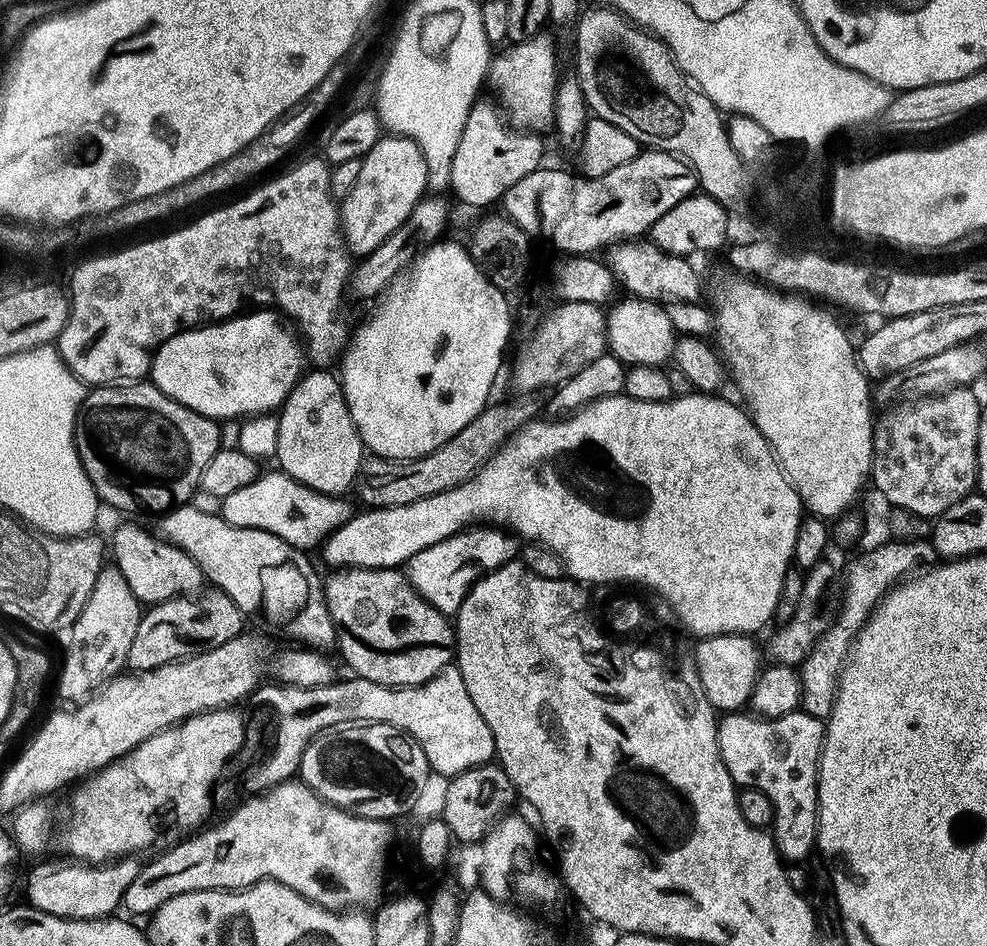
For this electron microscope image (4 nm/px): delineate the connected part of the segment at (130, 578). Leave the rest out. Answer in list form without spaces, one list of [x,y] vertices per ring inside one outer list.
[[[124,524],[112,536],[112,556],[116,559],[113,560],[114,566],[122,570],[122,578],[126,578],[134,598],[138,598],[141,605],[151,606],[172,600],[176,596],[201,591],[205,579],[194,558],[161,538],[155,531],[152,532],[147,532],[136,524]]]

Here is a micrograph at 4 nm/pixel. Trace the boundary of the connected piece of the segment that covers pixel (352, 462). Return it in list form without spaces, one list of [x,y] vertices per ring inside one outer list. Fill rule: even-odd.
[[[308,370],[290,390],[278,409],[278,440],[274,457],[279,471],[310,490],[343,497],[355,485],[366,449],[354,426],[354,418],[344,397],[344,385],[328,370]]]

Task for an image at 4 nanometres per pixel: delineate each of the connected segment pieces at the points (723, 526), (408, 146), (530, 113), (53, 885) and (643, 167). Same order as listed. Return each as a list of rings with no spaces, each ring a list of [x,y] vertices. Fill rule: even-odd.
[[[695,390],[689,391],[689,396],[680,396],[680,394],[673,395],[671,400],[663,400],[662,402],[642,402],[638,398],[630,398],[623,394],[618,396],[607,396],[601,400],[596,400],[592,404],[587,404],[585,408],[579,409],[567,418],[537,418],[531,424],[525,424],[513,436],[507,440],[495,452],[490,459],[481,466],[472,479],[467,480],[464,484],[454,486],[445,492],[434,494],[430,498],[422,498],[418,502],[410,502],[406,506],[394,506],[393,508],[368,508],[367,510],[360,510],[353,514],[344,525],[338,529],[334,529],[322,544],[322,551],[324,550],[324,560],[332,570],[339,570],[342,568],[400,568],[407,565],[410,558],[414,558],[414,554],[418,554],[422,550],[426,550],[426,546],[434,546],[438,542],[442,542],[446,538],[456,536],[460,532],[465,531],[469,526],[475,525],[477,522],[495,522],[500,526],[507,526],[517,537],[523,538],[528,542],[539,542],[544,544],[550,550],[554,550],[562,558],[567,575],[575,578],[580,582],[587,582],[592,586],[604,586],[609,582],[608,580],[637,580],[640,584],[645,584],[648,588],[653,588],[660,596],[665,596],[668,599],[667,603],[676,615],[679,616],[681,625],[689,633],[695,634],[697,637],[703,638],[706,636],[722,636],[725,632],[739,632],[741,634],[756,634],[756,631],[763,626],[767,620],[771,621],[776,614],[776,607],[778,606],[778,594],[782,590],[782,578],[786,574],[786,570],[793,563],[793,552],[795,550],[795,539],[798,538],[798,530],[800,521],[802,519],[802,505],[800,503],[800,495],[794,490],[794,486],[788,481],[788,477],[784,475],[784,470],[780,466],[780,461],[776,459],[776,454],[766,442],[766,438],[758,430],[758,426],[753,422],[752,417],[748,415],[747,411],[739,403],[731,404],[728,400],[723,400],[723,395],[709,394],[706,392],[698,392]]]
[[[395,134],[385,135],[379,139],[375,146],[363,156],[361,170],[359,171],[358,180],[350,194],[339,205],[340,213],[340,230],[344,234],[344,242],[348,246],[349,253],[353,257],[363,258],[369,256],[414,210],[414,206],[420,200],[423,200],[428,192],[428,171],[426,170],[426,158],[418,145],[410,139],[409,136],[397,136]]]
[[[541,32],[522,43],[512,44],[489,61],[486,80],[496,90],[497,101],[507,121],[517,129],[543,132],[550,128],[555,108],[555,93],[560,79],[558,54],[553,38]]]
[[[121,858],[106,864],[67,862],[57,868],[40,864],[28,876],[27,903],[58,918],[101,920],[104,916],[113,915],[123,905],[124,892],[142,867],[141,861],[136,860],[139,859]]]
[[[641,150],[634,158],[624,162],[622,166],[617,166],[608,174],[603,174],[599,179],[601,185],[624,184],[624,189],[620,188],[560,188],[556,192],[556,204],[540,204],[544,196],[536,192],[532,200],[536,205],[532,208],[532,216],[515,217],[516,225],[527,232],[529,237],[537,238],[541,236],[544,240],[549,240],[556,248],[561,248],[564,254],[596,254],[598,250],[607,249],[609,246],[618,244],[622,240],[643,237],[651,233],[654,222],[666,214],[668,204],[662,202],[655,204],[652,196],[672,196],[668,198],[683,198],[691,196],[697,191],[698,181],[691,168],[679,156],[672,156],[669,152],[659,150]]]

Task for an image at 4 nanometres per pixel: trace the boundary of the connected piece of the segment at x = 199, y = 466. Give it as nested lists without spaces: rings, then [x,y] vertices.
[[[121,382],[115,386],[96,386],[85,395],[84,402],[80,406],[80,413],[76,416],[76,452],[80,455],[82,466],[90,478],[97,496],[107,507],[109,504],[110,507],[117,508],[120,512],[156,512],[155,514],[164,514],[177,506],[187,505],[191,501],[188,499],[195,493],[197,494],[203,470],[209,465],[216,452],[222,448],[220,428],[221,425],[217,421],[206,418],[202,414],[174,402],[174,398],[162,394],[162,390],[158,390],[155,384],[151,382]]]

